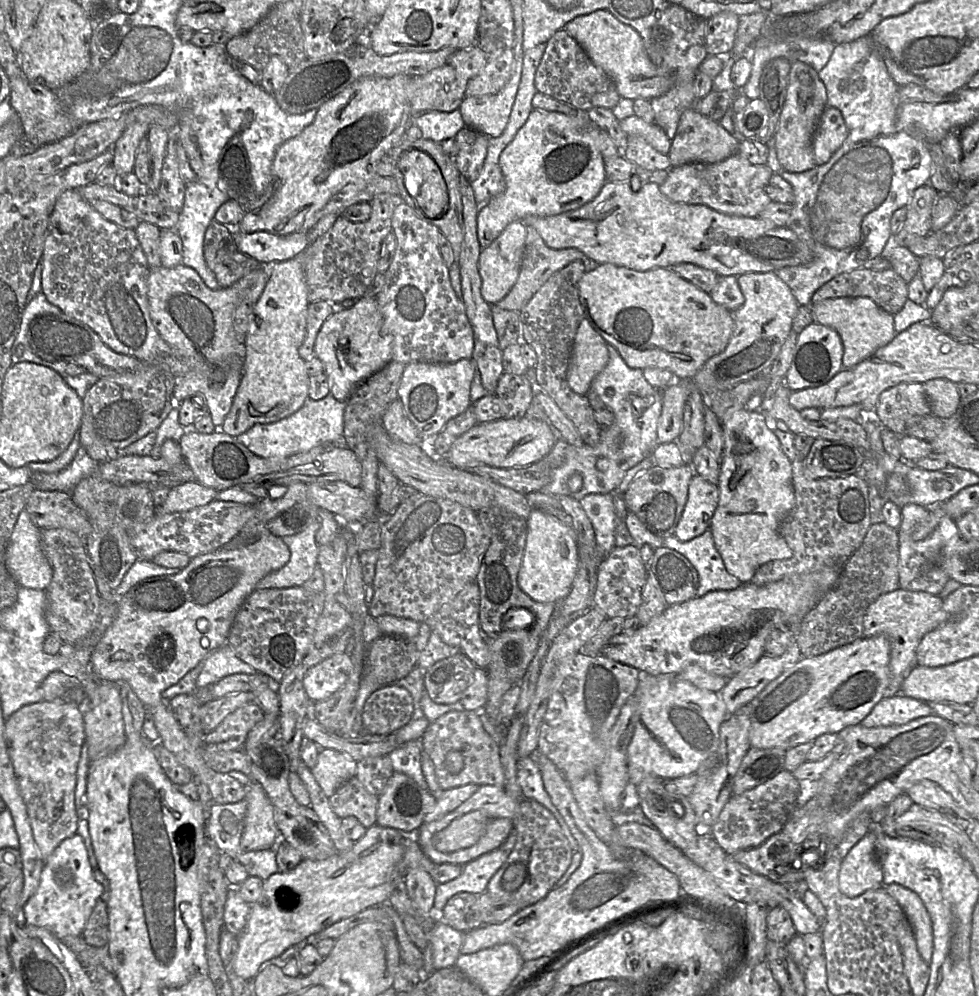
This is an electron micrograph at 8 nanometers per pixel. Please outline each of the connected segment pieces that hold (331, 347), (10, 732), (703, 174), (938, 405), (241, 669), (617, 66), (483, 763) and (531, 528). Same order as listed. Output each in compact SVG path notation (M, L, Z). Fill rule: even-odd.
M363 296L350 308L337 307L323 323L314 343L314 353L324 364L324 372L329 378L330 393L339 401L347 401L362 382L393 360L393 345L393 336L385 326L376 296Z
M45 700L22 706L5 719L4 734L33 838L45 860L63 840L77 833L79 816L75 805L75 786L77 765L85 743L83 706Z
M740 152L727 159L714 163L690 163L679 167L671 167L668 177L659 186L661 192L676 203L687 205L704 205L718 212L742 217L758 217L765 207L772 201L766 193L766 187L773 171L766 165L753 165Z
M935 378L925 382L924 389L934 415L946 419L955 413L961 400L957 384Z
M228 643L210 654L203 663L203 668L196 680L197 688L212 686L229 675L257 673L251 665L236 656Z
M596 10L575 17L563 29L579 43L593 64L613 80L621 98L652 100L673 86L673 76L653 64L639 33L620 22L609 10Z
M451 710L428 724L422 737L422 750L433 762L436 781L442 790L466 784L503 787L504 773L499 746L484 730L475 711Z
M531 509L527 519L527 540L518 573L520 589L537 602L558 603L572 588L578 567L576 532L556 517L539 509Z

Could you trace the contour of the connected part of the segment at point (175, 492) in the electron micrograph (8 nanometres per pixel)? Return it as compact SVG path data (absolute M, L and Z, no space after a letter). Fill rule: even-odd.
M196 480L176 484L170 488L164 503L156 508L156 514L187 511L206 505L216 499L217 493Z

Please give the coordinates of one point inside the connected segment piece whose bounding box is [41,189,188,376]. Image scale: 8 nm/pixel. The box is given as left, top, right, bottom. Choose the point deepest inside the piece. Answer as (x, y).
(94, 271)

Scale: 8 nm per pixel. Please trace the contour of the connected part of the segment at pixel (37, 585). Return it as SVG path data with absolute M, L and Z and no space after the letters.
M23 509L6 549L5 564L19 586L45 591L52 580L53 570L42 550L40 534L41 529Z

